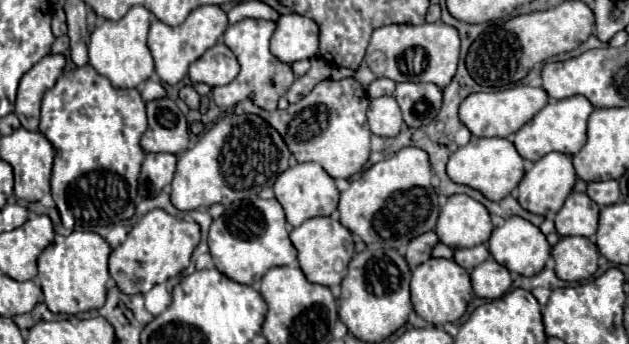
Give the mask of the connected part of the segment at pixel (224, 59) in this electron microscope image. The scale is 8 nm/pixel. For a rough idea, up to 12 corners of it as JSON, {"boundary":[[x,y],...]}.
{"boundary":[[217,42],[189,68],[193,84],[229,84],[239,72],[235,54]]}

